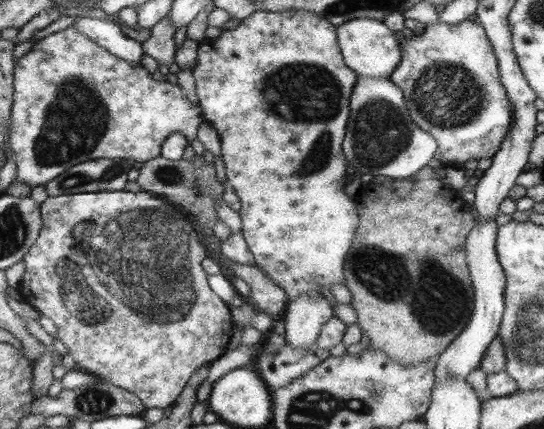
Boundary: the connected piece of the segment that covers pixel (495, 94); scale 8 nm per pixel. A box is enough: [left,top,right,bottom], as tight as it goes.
[388,20,513,167]

